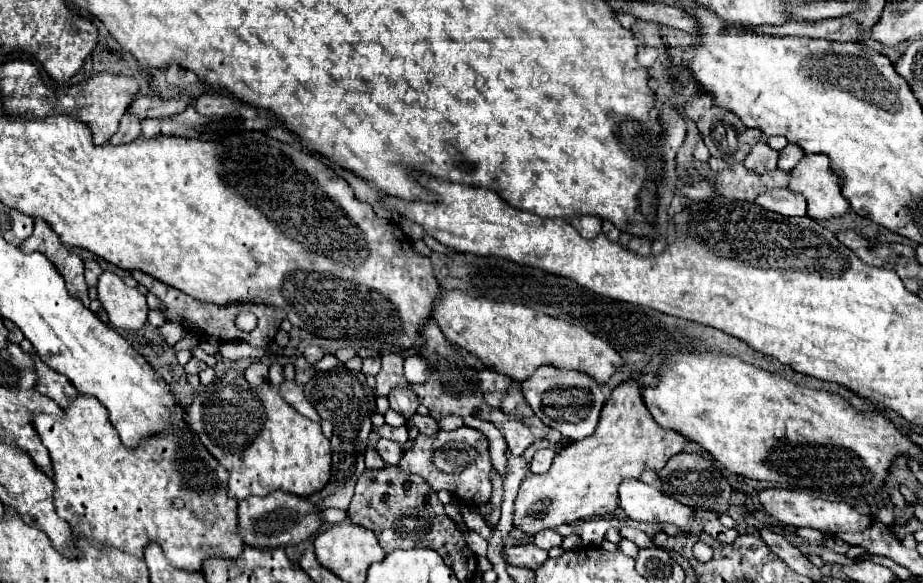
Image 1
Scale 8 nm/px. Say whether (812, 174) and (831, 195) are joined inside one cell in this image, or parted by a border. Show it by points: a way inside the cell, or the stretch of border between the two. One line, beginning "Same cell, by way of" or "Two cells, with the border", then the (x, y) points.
Same cell, by way of (831, 194)

